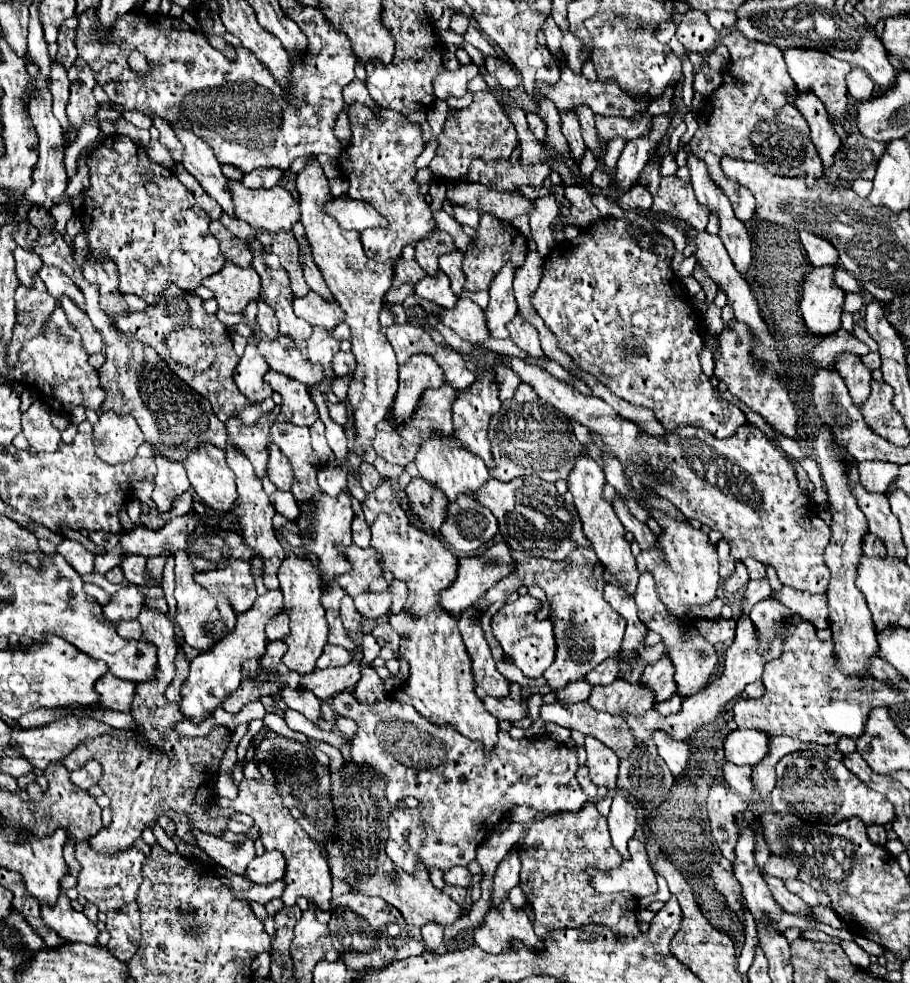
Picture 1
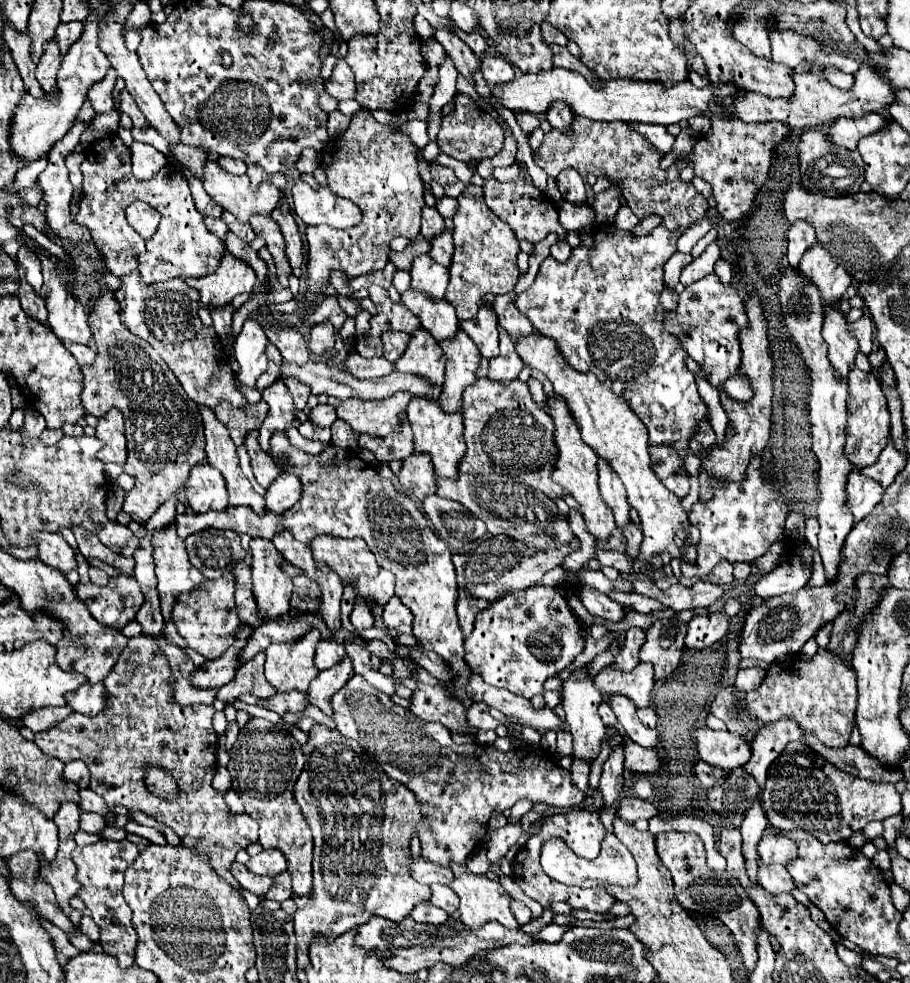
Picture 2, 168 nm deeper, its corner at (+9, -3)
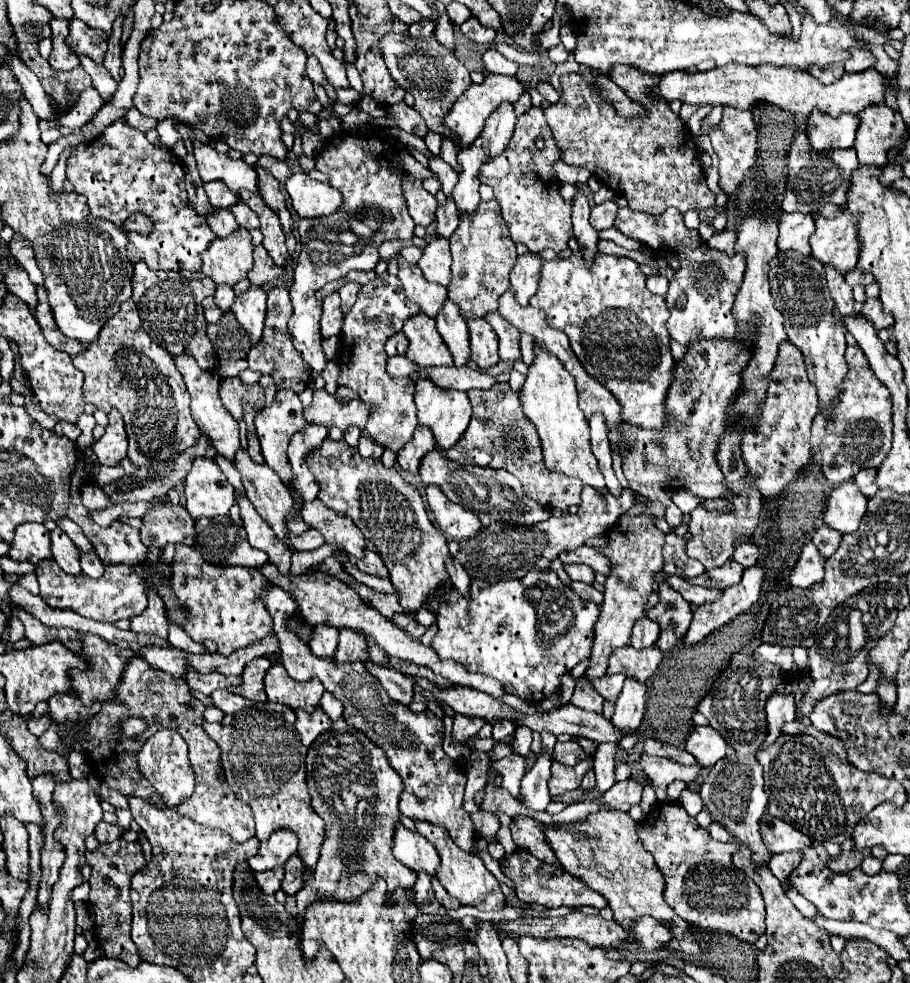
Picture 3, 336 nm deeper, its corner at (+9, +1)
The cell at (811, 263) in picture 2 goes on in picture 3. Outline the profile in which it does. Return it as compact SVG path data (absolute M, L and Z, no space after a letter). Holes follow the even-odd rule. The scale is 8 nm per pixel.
M843 208L843 214L837 218L815 216L815 234L811 236L813 256L825 264L833 264L839 272L855 268L859 256L859 234L857 234L857 216Z

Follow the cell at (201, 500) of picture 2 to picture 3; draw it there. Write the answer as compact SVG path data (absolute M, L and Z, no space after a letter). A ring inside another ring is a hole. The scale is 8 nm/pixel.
M195 458L185 478L185 508L193 520L227 516L235 502L235 488L209 458Z

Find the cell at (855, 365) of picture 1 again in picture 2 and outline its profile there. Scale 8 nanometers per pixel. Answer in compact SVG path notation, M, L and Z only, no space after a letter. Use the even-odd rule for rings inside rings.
M837 304L825 306L825 322L823 322L823 338L829 346L829 362L835 368L835 376L839 380L847 380L847 372L855 362L859 352L857 340L845 328L845 314L837 308Z

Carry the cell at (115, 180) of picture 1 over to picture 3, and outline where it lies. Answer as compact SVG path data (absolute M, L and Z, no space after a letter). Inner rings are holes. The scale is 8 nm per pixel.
M119 118L107 126L101 136L89 142L85 150L67 160L67 180L75 184L75 192L83 192L87 196L93 216L111 220L127 234L127 254L133 264L143 260L153 270L179 270L183 266L191 272L199 272L201 252L209 246L215 234L195 208L187 204L185 168L171 148L153 146L145 134L129 128L125 118ZM135 212L153 218L151 234L143 236L139 232L125 230L127 218Z

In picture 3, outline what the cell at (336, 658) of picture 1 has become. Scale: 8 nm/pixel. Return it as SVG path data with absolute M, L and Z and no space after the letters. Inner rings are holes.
M317 624L313 628L315 628L315 634L311 634L311 640L309 640L313 654L321 658L333 658L339 644L339 630L331 628L329 624Z

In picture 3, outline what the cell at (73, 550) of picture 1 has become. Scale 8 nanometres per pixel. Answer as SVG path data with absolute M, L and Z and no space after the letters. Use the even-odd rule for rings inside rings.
M21 524L15 528L15 538L9 552L15 562L37 564L45 558L51 558L49 530L43 524Z

